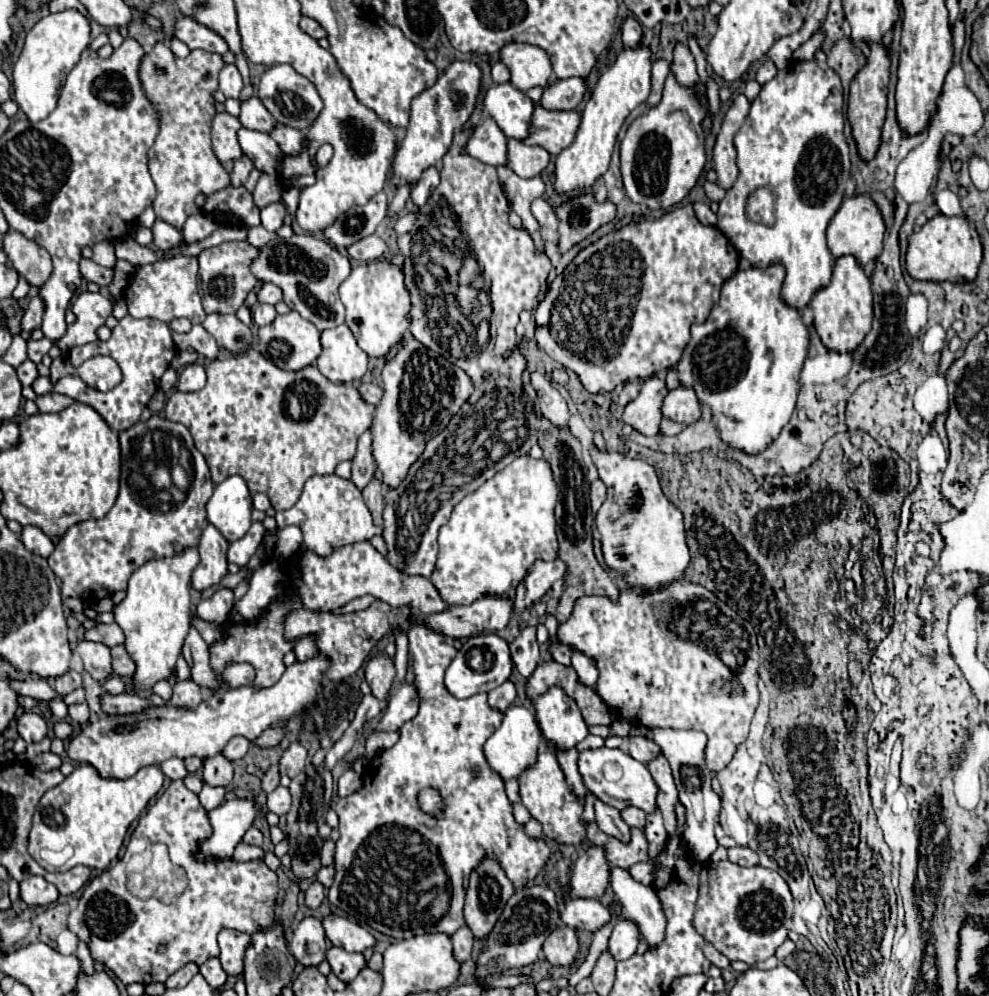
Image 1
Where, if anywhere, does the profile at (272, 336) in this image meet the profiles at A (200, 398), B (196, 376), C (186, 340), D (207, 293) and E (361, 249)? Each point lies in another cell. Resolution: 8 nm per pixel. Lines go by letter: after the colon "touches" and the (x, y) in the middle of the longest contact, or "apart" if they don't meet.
A: touches (276, 364)
B: apart
C: apart
D: apart
E: apart

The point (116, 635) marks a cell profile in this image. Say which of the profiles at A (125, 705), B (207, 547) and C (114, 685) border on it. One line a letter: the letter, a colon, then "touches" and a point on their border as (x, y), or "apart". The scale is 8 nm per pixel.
A: apart
B: apart
C: apart

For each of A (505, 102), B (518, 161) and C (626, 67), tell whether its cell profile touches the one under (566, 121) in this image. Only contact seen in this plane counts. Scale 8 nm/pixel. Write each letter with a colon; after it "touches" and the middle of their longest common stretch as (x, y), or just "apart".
A: touches (531, 123)
B: touches (538, 145)
C: touches (575, 136)

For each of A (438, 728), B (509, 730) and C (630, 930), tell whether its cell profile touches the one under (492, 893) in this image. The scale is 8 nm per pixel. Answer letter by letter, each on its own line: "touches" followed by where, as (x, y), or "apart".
A: touches (470, 874)
B: apart
C: apart

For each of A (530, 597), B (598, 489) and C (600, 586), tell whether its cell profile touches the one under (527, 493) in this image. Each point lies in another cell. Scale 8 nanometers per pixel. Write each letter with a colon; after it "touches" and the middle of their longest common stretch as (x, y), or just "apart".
A: touches (528, 570)
B: apart
C: touches (555, 503)

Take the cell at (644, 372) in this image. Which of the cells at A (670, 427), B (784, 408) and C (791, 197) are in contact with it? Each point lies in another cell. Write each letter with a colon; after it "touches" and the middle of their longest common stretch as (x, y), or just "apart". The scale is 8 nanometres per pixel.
A: apart
B: touches (707, 317)
C: touches (728, 240)

